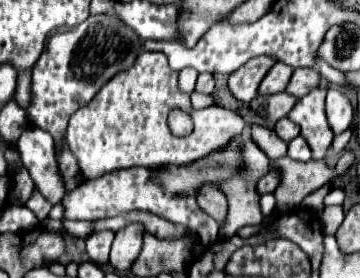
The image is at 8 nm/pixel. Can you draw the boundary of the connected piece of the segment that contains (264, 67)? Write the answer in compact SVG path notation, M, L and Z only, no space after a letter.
M258 56L252 58L244 68L238 68L236 72L230 74L228 86L230 92L240 100L240 102L250 102L258 94L258 86L264 80L266 72L276 64L272 56Z

